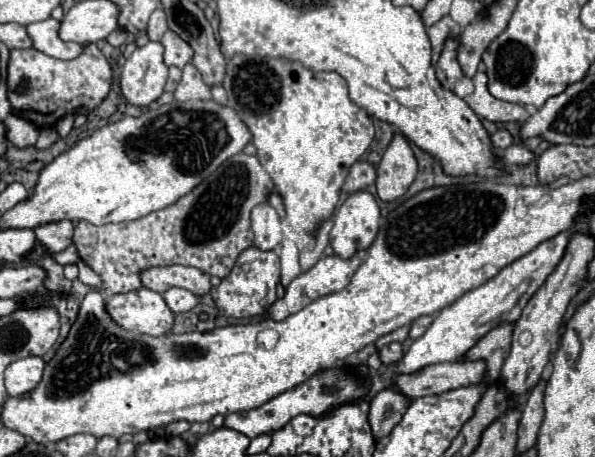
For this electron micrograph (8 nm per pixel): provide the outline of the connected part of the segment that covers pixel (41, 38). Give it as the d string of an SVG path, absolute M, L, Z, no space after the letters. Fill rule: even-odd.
M48 18L42 22L34 22L26 26L34 48L52 56L52 58L60 58L60 60L74 60L82 54L84 46L76 44L76 42L62 42L58 38L58 20Z

